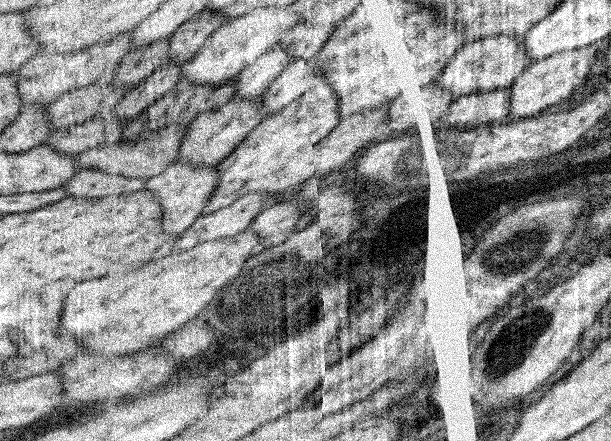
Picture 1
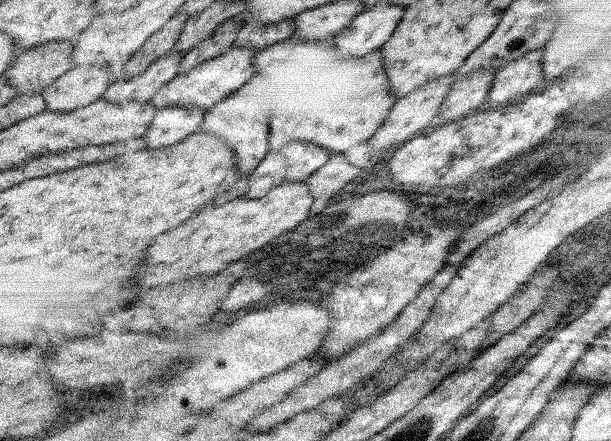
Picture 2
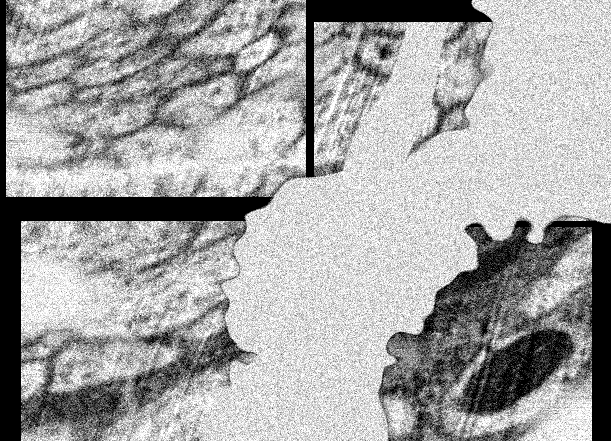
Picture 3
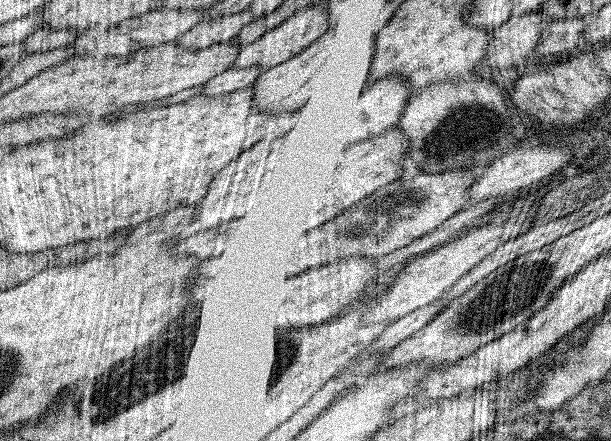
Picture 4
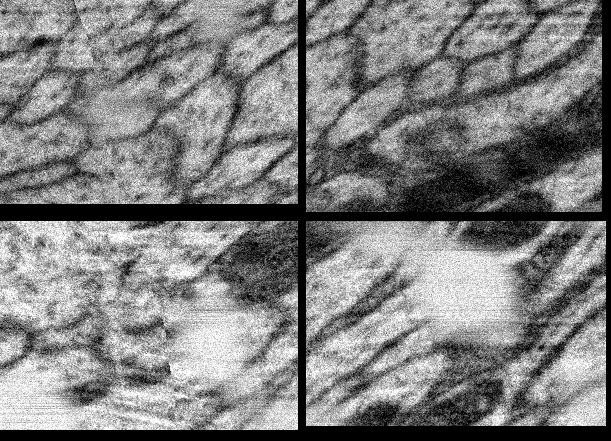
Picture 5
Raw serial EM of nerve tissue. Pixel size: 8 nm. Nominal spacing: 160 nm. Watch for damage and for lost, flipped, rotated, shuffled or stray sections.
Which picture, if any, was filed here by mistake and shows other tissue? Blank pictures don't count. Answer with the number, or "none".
none

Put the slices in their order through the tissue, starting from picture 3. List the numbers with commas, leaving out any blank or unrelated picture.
3, 1, 5, 2, 4

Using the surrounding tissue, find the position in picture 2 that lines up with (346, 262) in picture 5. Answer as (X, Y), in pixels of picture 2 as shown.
(355, 294)

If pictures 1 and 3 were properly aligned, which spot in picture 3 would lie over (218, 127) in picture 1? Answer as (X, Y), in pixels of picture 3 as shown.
(236, 74)

